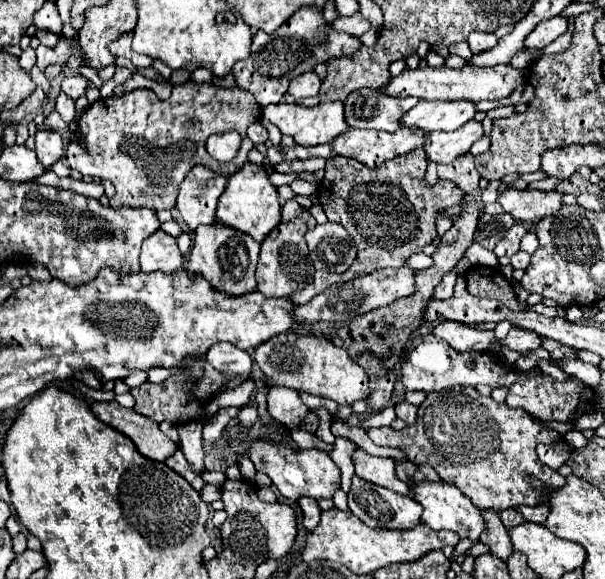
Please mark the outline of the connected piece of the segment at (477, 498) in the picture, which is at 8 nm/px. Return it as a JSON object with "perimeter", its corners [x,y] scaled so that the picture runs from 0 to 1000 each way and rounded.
{"perimeter":[[[754,667],[754,670],[734,674],[734,677],[711,677],[691,705],[688,732],[671,736],[661,746],[651,746],[648,739],[608,739],[605,750],[612,753],[612,760],[621,770],[645,770],[645,774],[664,777],[671,784],[671,791],[681,794],[684,801],[698,801],[698,798],[711,801],[731,829],[754,836],[780,864],[780,870],[793,881],[800,881],[800,877],[833,881],[833,877],[850,877],[860,870],[889,874],[889,870],[902,867],[909,850],[879,839],[879,832],[873,832],[879,826],[896,829],[896,836],[906,846],[926,843],[936,832],[932,822],[926,822],[922,815],[899,805],[886,788],[889,767],[922,767],[922,763],[929,763],[929,753],[919,743],[889,736],[879,725],[879,718],[873,712],[866,712],[866,705],[843,705],[840,698],[823,698],[810,684],[807,687],[793,684],[787,677],[787,670],[780,670],[780,667]]]}

